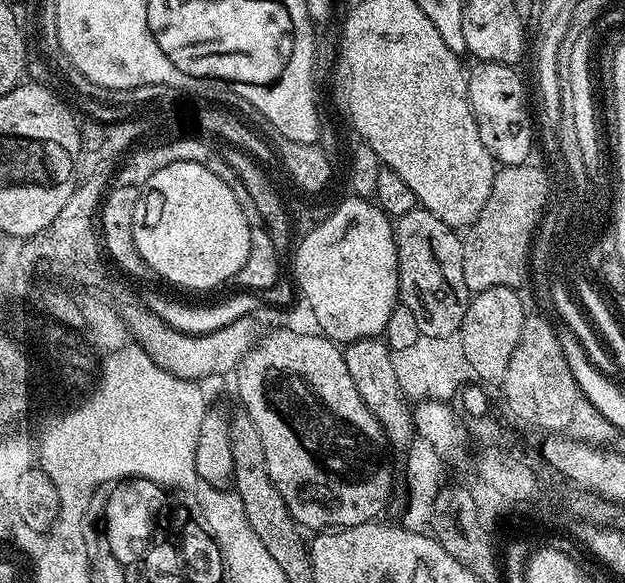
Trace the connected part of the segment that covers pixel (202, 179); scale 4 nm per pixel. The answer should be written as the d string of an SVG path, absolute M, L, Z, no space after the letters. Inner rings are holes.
M188 161L170 164L148 177L134 210L132 237L134 248L147 268L151 267L160 278L190 291L210 291L229 279L231 282L250 252L248 221L236 197L232 197L232 189L203 163Z

